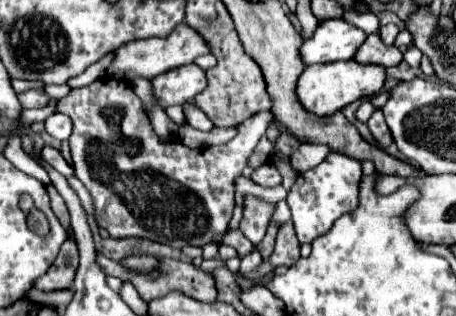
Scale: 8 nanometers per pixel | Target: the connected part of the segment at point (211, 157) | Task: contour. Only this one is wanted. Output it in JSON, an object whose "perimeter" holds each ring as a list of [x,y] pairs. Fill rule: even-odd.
{"perimeter":[[[109,76],[99,78],[89,86],[71,90],[67,96],[57,100],[57,110],[73,118],[73,134],[69,138],[73,170],[93,198],[95,220],[99,228],[105,228],[111,238],[149,238],[171,248],[183,248],[187,244],[203,246],[207,242],[221,240],[235,208],[235,180],[243,174],[243,168],[255,152],[259,138],[265,134],[267,124],[273,120],[269,110],[259,112],[237,126],[237,136],[227,144],[201,150],[187,148],[179,142],[179,138],[161,142],[145,118],[141,100],[131,90],[129,82]]]}

